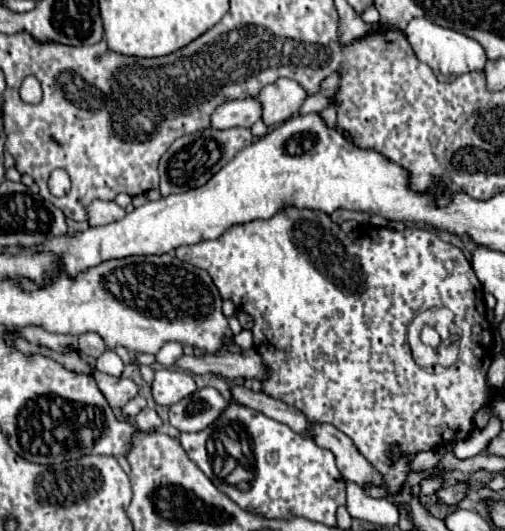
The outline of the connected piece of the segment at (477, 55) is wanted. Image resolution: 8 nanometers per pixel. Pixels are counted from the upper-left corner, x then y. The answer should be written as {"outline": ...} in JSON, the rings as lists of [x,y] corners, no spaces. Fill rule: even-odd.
{"outline":[[[426,18],[410,20],[404,34],[406,34],[416,58],[420,62],[428,64],[434,70],[434,74],[440,74],[444,80],[448,80],[450,76],[462,76],[466,72],[482,70],[484,64],[486,64],[484,48],[476,40],[472,40],[472,38],[460,34],[460,32],[454,32],[450,28],[442,28],[438,24],[432,24]]]}

